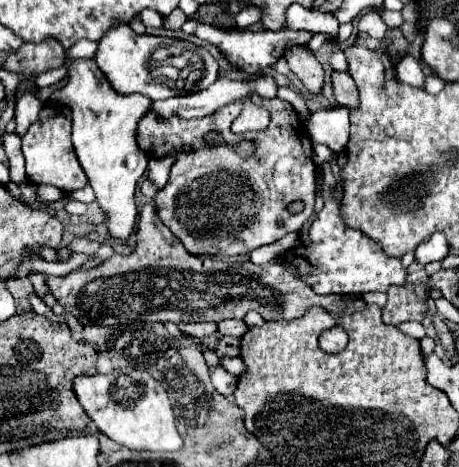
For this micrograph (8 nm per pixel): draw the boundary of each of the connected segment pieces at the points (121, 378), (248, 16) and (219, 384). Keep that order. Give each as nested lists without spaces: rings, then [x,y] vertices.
[[[133,368],[129,374],[79,376],[73,380],[73,392],[97,428],[131,450],[179,450],[183,446],[167,390],[149,372]]]
[[[243,8],[237,16],[235,22],[239,28],[249,28],[251,24],[257,24],[261,20],[261,10],[259,8]]]
[[[217,366],[217,368],[211,368],[211,380],[213,380],[213,386],[219,394],[233,396],[233,390],[235,390],[235,384],[239,378],[235,374],[229,374],[225,368]]]

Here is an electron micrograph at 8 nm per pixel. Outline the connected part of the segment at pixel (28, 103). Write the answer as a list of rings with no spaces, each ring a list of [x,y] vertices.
[[[31,92],[23,94],[23,100],[17,100],[15,104],[15,134],[23,136],[27,132],[27,128],[31,126],[31,122],[35,122],[35,118],[39,116],[43,108],[43,102],[39,102]]]

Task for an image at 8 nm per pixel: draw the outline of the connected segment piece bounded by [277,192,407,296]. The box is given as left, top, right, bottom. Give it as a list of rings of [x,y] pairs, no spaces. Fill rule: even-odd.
[[[339,192],[333,198],[325,200],[323,210],[317,214],[309,228],[309,240],[301,246],[293,246],[285,256],[279,256],[277,262],[295,268],[297,276],[303,278],[317,294],[367,294],[367,292],[387,292],[389,286],[407,284],[407,268],[401,264],[401,258],[391,258],[383,248],[365,236],[361,230],[349,228],[341,218],[341,198]]]

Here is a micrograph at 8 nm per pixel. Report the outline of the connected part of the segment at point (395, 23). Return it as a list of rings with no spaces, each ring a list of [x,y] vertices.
[[[381,6],[379,8],[375,8],[375,12],[377,14],[381,14],[381,18],[383,18],[383,22],[389,26],[389,28],[399,28],[405,20],[403,20],[403,16],[399,14],[399,12],[391,12],[391,10],[383,10]]]

